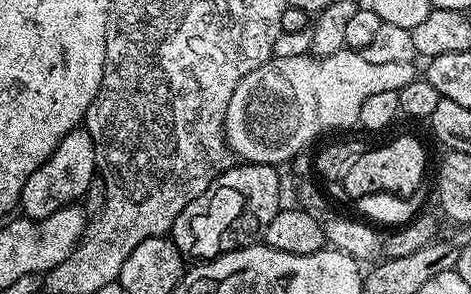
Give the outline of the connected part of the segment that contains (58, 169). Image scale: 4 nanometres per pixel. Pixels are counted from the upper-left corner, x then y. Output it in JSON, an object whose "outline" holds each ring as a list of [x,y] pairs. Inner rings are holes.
{"outline":[[[79,128],[71,131],[55,148],[54,154],[46,163],[26,180],[18,205],[23,210],[21,213],[29,220],[41,220],[54,214],[56,210],[83,199],[97,170],[96,147],[88,130]]]}

